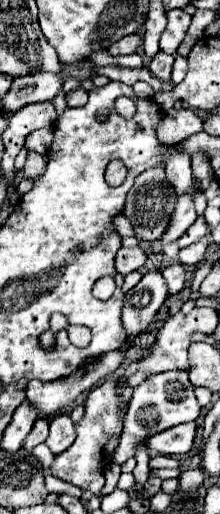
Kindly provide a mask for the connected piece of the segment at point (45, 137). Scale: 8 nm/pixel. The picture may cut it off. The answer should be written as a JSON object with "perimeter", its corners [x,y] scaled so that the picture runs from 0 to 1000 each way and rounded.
{"perimeter":[[[209,247],[209,251],[173,251],[173,255],[145,255],[145,263],[127,263],[118,270],[118,286],[145,290],[145,294],[173,294],[191,302],[218,298],[218,286],[236,278],[245,263],[236,263],[236,247]]]}

